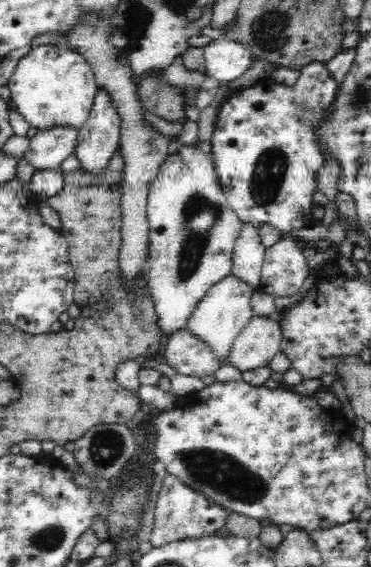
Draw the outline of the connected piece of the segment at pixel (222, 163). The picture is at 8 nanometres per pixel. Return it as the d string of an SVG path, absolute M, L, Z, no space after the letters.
M315 60L300 71L301 77L293 87L262 80L252 87L227 92L217 105L217 123L210 141L212 165L215 166L228 205L239 220L257 229L269 225L285 235L307 228L305 217L314 215L313 194L318 190L316 177L325 161L316 131L323 113L338 91L338 83L332 79L324 62Z

